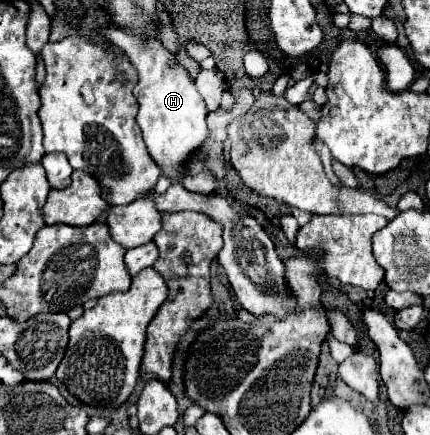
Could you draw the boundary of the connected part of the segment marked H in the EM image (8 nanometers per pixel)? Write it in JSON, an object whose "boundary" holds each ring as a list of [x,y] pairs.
{"boundary":[[[113,28],[103,32],[106,38],[124,50],[126,58],[136,68],[138,74],[138,82],[134,86],[134,96],[138,100],[136,122],[144,134],[148,154],[154,158],[154,162],[158,162],[158,166],[166,176],[170,176],[174,182],[180,182],[184,174],[184,162],[194,150],[200,148],[200,144],[208,136],[206,128],[208,110],[194,86],[194,80],[190,78],[188,70],[178,64],[174,54],[156,36],[144,38],[144,34],[133,34]]]}

